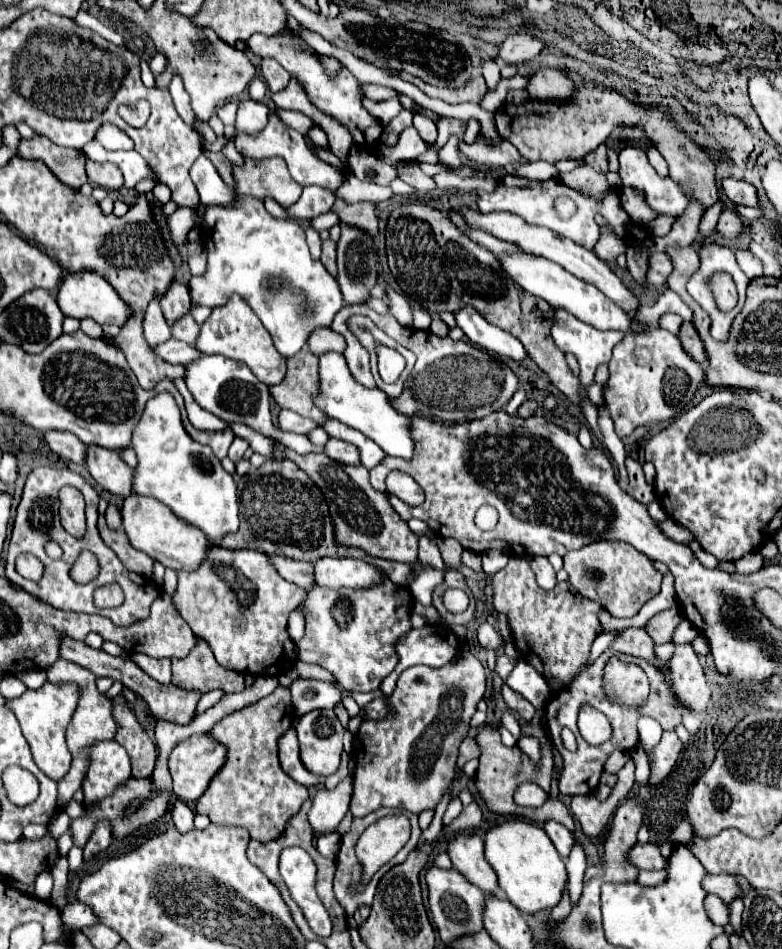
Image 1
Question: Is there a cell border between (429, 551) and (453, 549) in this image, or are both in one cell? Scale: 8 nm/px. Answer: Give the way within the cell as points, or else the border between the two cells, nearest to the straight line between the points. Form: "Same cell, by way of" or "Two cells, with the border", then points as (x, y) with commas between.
Two cells, with the border (436, 538), (442, 558), (444, 562), (446, 562), (446, 564), (451, 566), (451, 568)

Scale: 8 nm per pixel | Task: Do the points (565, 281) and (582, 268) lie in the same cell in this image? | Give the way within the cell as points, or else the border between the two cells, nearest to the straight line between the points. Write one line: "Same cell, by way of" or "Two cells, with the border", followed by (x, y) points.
Two cells, with the border (535, 256), (540, 256), (560, 264), (565, 270), (577, 276), (577, 278), (581, 278), (586, 283), (597, 287), (598, 291), (603, 292), (609, 298)

